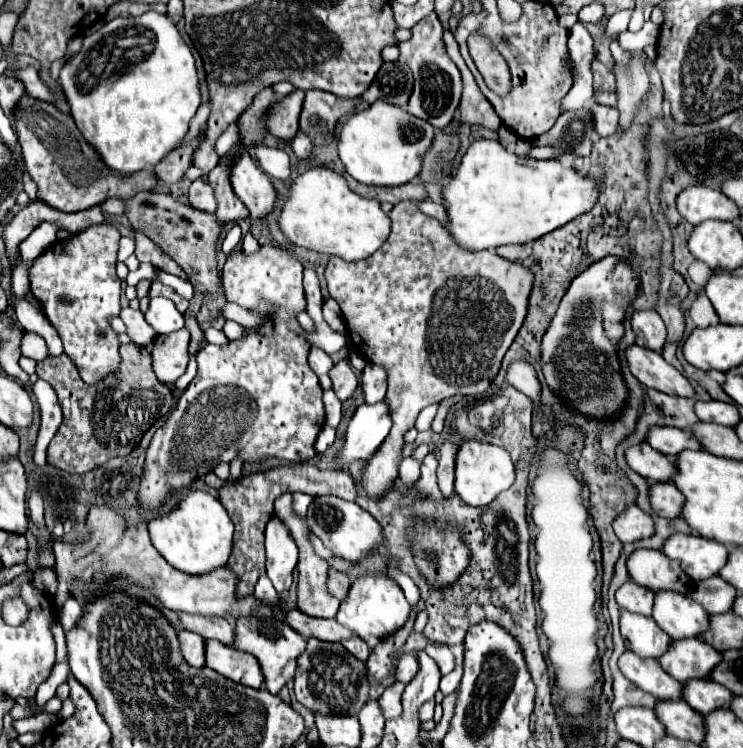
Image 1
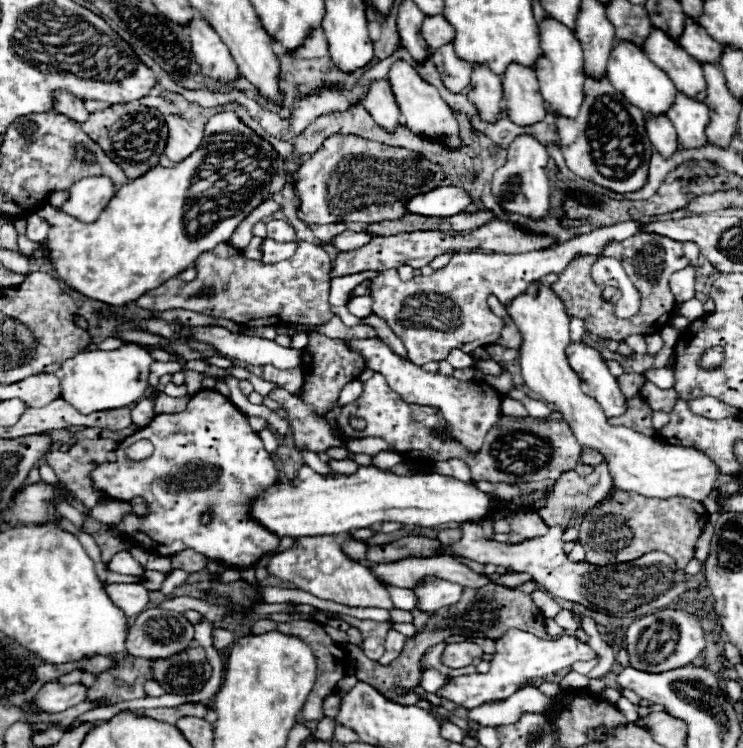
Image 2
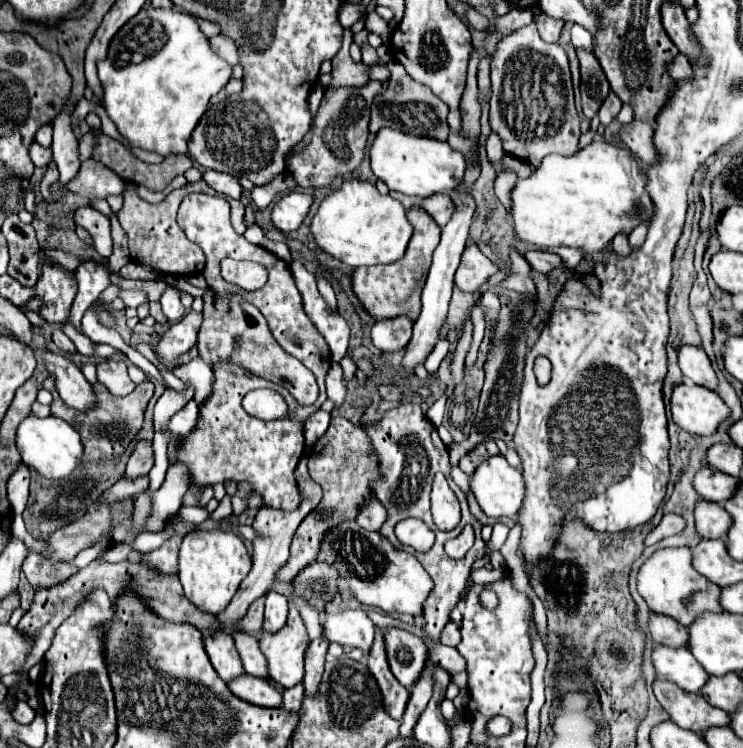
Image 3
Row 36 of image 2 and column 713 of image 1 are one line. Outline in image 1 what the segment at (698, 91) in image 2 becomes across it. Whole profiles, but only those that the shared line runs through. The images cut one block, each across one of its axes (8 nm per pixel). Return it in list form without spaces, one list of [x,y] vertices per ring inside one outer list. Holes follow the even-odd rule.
[[[684,638],[672,642],[668,652],[658,658],[662,668],[682,684],[690,678],[708,678],[710,670],[718,666],[720,660],[722,654],[702,638]]]

